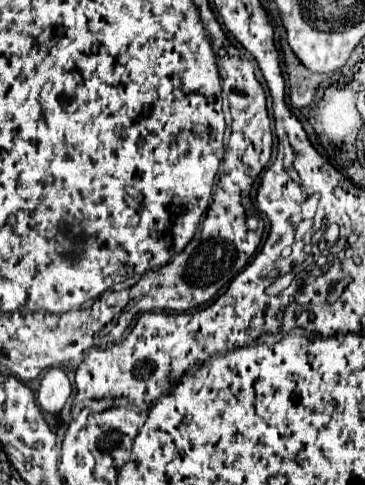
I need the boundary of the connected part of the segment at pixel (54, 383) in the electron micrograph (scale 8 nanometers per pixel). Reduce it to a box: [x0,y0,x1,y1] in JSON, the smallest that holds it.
[37,367,71,413]

